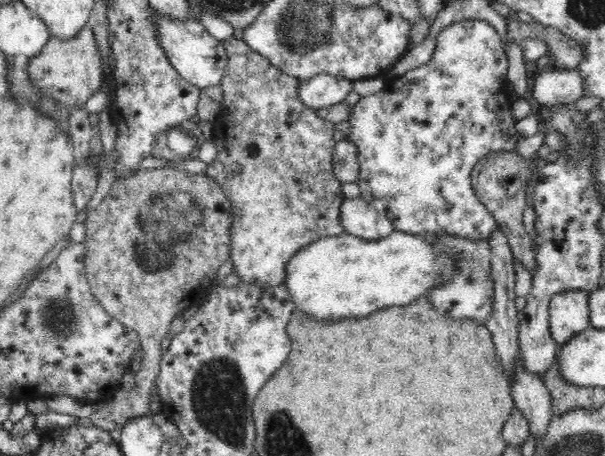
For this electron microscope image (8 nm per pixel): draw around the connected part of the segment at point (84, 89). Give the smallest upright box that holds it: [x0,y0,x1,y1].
[26,24,108,109]

